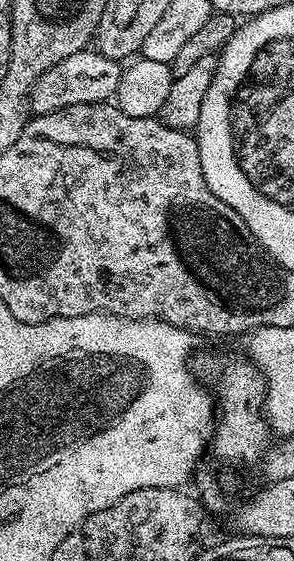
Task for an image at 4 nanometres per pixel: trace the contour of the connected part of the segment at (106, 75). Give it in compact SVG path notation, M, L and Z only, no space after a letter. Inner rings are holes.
M96 49L72 53L72 57L64 57L60 65L52 65L52 69L48 69L38 78L36 85L30 90L29 110L39 116L68 109L72 105L113 100L117 96L123 70L123 64L119 60L104 57Z

